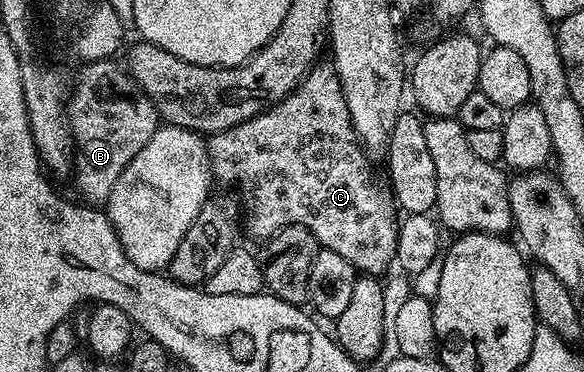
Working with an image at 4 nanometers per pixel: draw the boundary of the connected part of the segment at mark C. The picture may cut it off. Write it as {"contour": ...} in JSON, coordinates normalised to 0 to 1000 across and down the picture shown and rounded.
{"contour":[[[541,169],[479,280],[469,280],[392,349],[366,358],[353,379],[358,460],[373,492],[377,484],[409,505],[416,524],[413,602],[421,632],[425,624],[433,642],[455,651],[488,608],[522,608],[548,667],[584,683],[591,704],[608,718],[610,734],[649,747],[664,728],[661,720],[668,710],[678,707],[685,610],[685,594],[676,591],[680,551],[668,513],[642,487],[635,465],[637,433],[622,406],[598,317],[580,204],[565,169],[553,169]]]}

